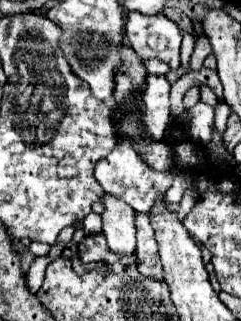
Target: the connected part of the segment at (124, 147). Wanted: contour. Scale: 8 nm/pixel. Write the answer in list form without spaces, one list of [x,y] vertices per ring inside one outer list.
[[[127,140],[118,142],[110,154],[97,162],[94,176],[98,182],[101,182],[103,190],[109,196],[125,200],[127,204],[131,204],[133,210],[141,214],[147,214],[153,202],[159,196],[165,196],[167,188],[171,186],[169,172],[153,172]]]

